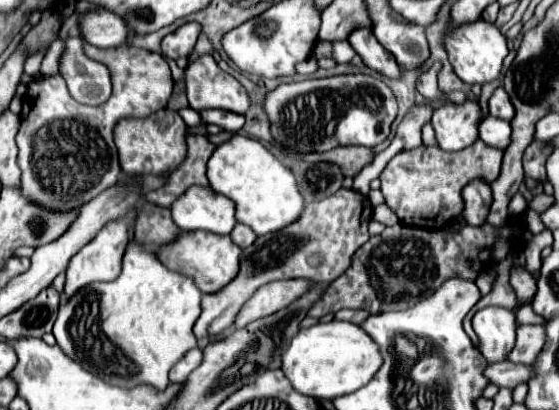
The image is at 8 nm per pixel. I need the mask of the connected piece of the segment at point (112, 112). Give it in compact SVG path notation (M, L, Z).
M85 40L83 52L109 68L113 94L103 106L93 108L75 102L61 74L33 78L23 96L21 128L17 134L17 164L23 172L21 188L27 198L51 206L51 210L79 208L103 190L115 186L121 176L121 166L113 142L113 128L123 118L147 118L163 110L173 92L171 70L161 54L135 46L101 50Z

